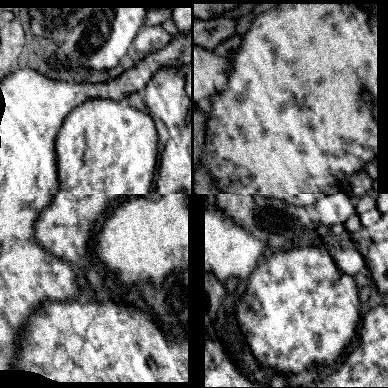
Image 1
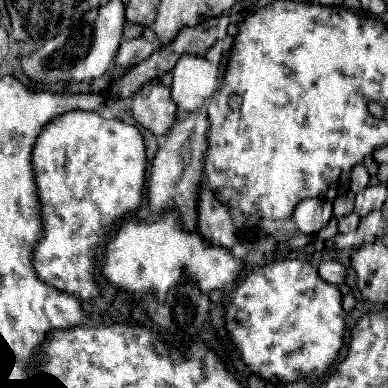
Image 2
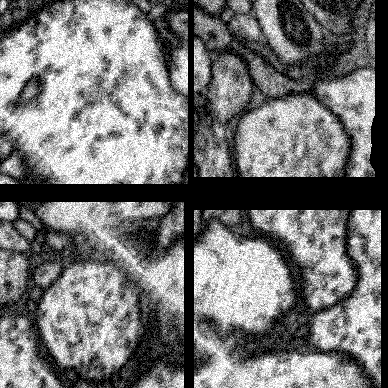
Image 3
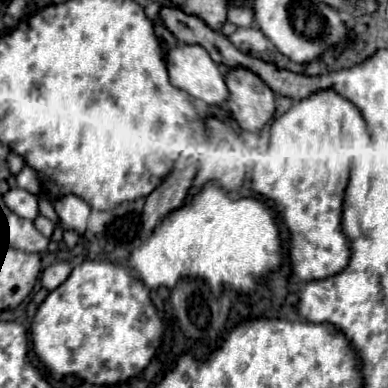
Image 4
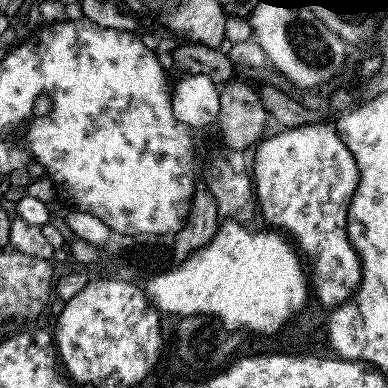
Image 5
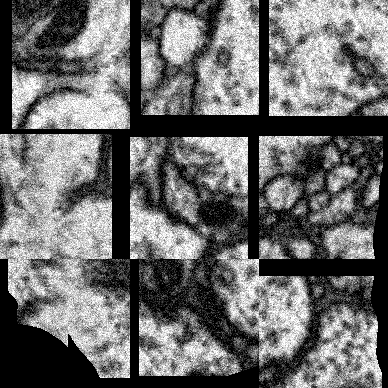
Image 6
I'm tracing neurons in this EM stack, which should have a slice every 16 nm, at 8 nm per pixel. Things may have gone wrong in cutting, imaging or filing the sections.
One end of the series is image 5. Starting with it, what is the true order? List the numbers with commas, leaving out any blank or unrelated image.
5, 3, 4, 1, 6, 2

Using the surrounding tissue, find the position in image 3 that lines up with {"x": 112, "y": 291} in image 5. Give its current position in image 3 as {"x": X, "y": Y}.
{"x": 88, "y": 273}

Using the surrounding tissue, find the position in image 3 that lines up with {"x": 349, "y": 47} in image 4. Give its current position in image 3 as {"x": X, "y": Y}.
{"x": 330, "y": 63}

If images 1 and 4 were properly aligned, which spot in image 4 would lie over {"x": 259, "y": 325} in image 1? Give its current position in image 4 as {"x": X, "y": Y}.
{"x": 140, "y": 336}

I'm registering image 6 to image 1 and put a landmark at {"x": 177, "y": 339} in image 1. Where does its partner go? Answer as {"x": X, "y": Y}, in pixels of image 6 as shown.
{"x": 169, "y": 316}

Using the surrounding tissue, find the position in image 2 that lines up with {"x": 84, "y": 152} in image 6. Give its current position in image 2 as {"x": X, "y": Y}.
{"x": 127, "y": 178}

